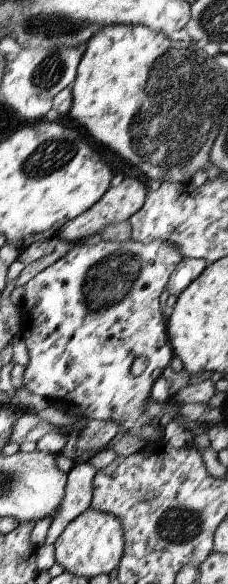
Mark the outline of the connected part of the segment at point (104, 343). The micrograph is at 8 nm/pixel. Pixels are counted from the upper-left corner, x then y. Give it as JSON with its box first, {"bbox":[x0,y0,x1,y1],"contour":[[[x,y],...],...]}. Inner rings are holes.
{"bbox":[19,239,183,441],"contour":[[[134,239],[123,242],[112,241],[100,241],[98,244],[88,245],[78,244],[74,248],[70,248],[70,252],[65,256],[62,256],[58,262],[48,266],[46,270],[42,270],[31,278],[26,284],[24,290],[24,302],[21,305],[19,319],[20,324],[20,336],[24,339],[28,351],[28,366],[24,370],[24,376],[22,376],[22,384],[30,392],[34,394],[40,394],[42,398],[47,399],[50,402],[60,401],[64,404],[72,403],[76,406],[77,411],[89,419],[98,419],[107,422],[116,422],[118,424],[119,431],[124,434],[131,434],[132,436],[141,438],[143,440],[155,441],[156,439],[162,439],[164,436],[164,427],[159,424],[154,424],[154,431],[151,434],[144,434],[144,428],[148,426],[152,420],[150,416],[144,414],[144,404],[150,400],[150,390],[154,385],[154,379],[152,379],[152,372],[156,368],[165,369],[171,364],[171,360],[174,357],[174,351],[172,350],[170,341],[167,335],[167,320],[164,320],[162,310],[160,309],[160,296],[164,292],[164,288],[167,287],[170,275],[176,270],[177,264],[180,264],[183,256],[178,252],[178,248],[170,242],[162,242],[162,240],[154,240],[150,244],[142,244],[136,242]],[[136,358],[146,358],[146,369],[140,376],[134,377],[130,373],[130,367],[134,364]]]}

